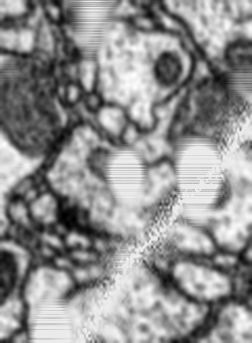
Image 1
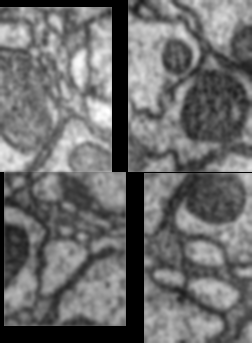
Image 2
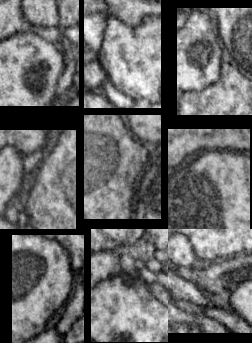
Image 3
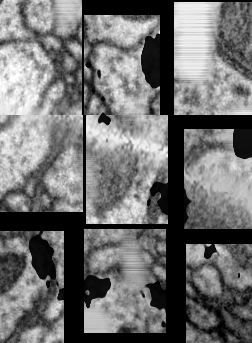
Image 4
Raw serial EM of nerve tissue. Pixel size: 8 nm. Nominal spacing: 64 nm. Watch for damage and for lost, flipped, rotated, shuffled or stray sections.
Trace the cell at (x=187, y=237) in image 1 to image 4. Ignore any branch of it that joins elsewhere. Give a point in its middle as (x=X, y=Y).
(x=208, y=280)

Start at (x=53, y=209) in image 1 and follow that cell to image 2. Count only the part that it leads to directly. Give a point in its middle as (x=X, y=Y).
(x=50, y=190)

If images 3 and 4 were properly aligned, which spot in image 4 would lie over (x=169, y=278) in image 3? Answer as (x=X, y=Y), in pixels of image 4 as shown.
(x=198, y=306)

